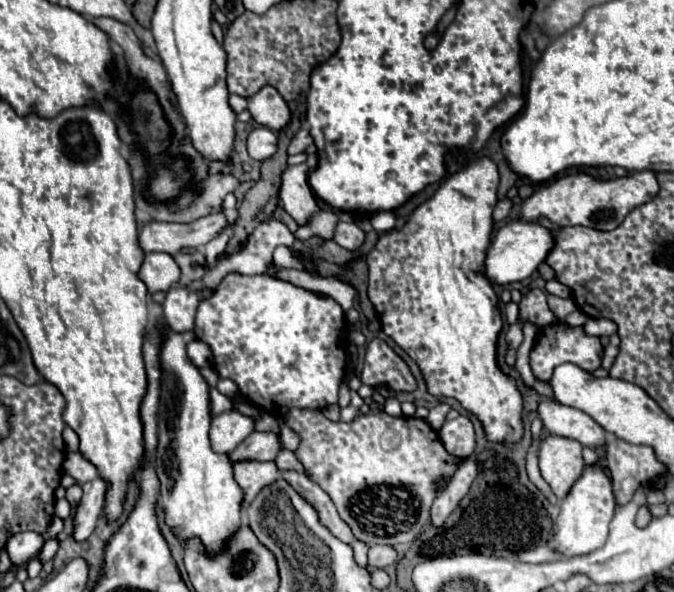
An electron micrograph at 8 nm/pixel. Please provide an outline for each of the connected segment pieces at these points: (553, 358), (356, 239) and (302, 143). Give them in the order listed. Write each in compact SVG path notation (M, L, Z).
M553 322L545 328L539 328L537 336L535 336L535 344L529 352L529 364L533 370L533 376L545 384L549 384L553 370L559 364L571 362L587 372L593 372L601 366L601 354L603 354L603 344L597 336L589 336L585 334L583 326L569 326L569 324L561 324L561 322Z
M340 221L335 228L334 234L343 234L341 240L337 240L337 242L345 250L357 250L357 248L361 248L361 244L365 240L365 232L355 222Z
M299 130L299 134L295 134L295 138L289 144L289 154L303 152L309 144L311 144L311 136L307 136L307 130Z

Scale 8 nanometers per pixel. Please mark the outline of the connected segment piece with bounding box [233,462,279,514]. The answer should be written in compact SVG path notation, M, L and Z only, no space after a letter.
M239 462L239 466L233 466L233 478L243 490L241 508L245 514L255 496L279 478L279 470L275 462Z

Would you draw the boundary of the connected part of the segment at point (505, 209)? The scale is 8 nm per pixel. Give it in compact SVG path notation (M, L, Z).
M505 198L505 200L499 200L499 202L497 202L497 206L495 206L495 210L493 210L493 220L495 220L495 222L503 220L503 218L509 214L511 206L513 206L513 202L511 202L509 198Z

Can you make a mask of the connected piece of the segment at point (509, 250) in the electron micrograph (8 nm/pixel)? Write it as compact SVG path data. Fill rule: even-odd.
M523 220L509 222L491 240L483 260L483 268L485 268L483 274L491 284L499 284L499 286L521 282L537 270L537 266L547 258L547 252L551 252L551 248L553 248L553 236L541 224L529 224Z

